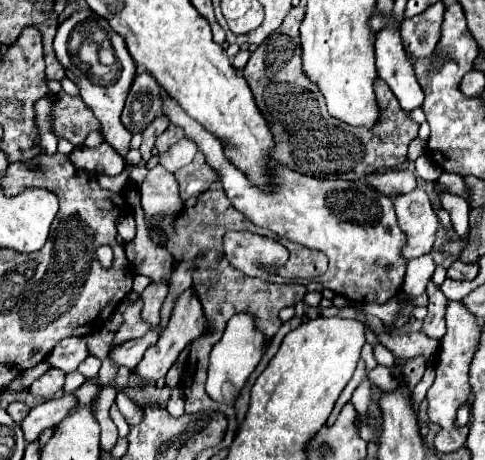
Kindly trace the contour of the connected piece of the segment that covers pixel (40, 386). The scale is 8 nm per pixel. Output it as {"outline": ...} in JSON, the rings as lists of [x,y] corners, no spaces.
{"outline":[[[50,368],[46,374],[42,374],[30,388],[28,392],[32,396],[42,396],[42,398],[52,398],[58,396],[58,392],[64,386],[64,378],[66,374],[60,368]]]}

